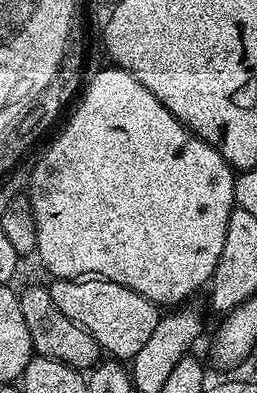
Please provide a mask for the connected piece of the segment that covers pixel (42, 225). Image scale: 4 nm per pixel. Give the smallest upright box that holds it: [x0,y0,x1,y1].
[28,68,235,308]

